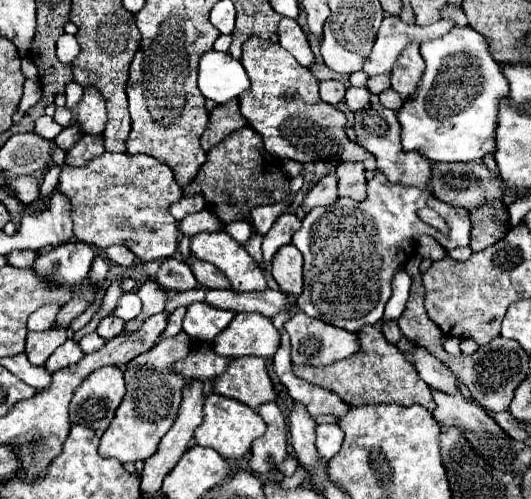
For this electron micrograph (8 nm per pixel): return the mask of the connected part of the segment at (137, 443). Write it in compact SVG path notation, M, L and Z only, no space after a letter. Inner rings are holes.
M177 309L175 313L169 315L167 327L161 335L161 339L155 347L151 347L147 353L141 353L141 357L135 357L125 371L125 385L127 393L107 427L107 431L101 437L101 455L103 457L115 457L121 463L127 461L143 461L151 457L157 451L157 445L161 437L171 429L177 409L181 403L181 389L183 389L183 377L177 375L175 363L179 359L185 359L191 351L191 339L185 331L181 331L185 309ZM181 331L181 333L179 333ZM175 335L175 337L173 337Z

